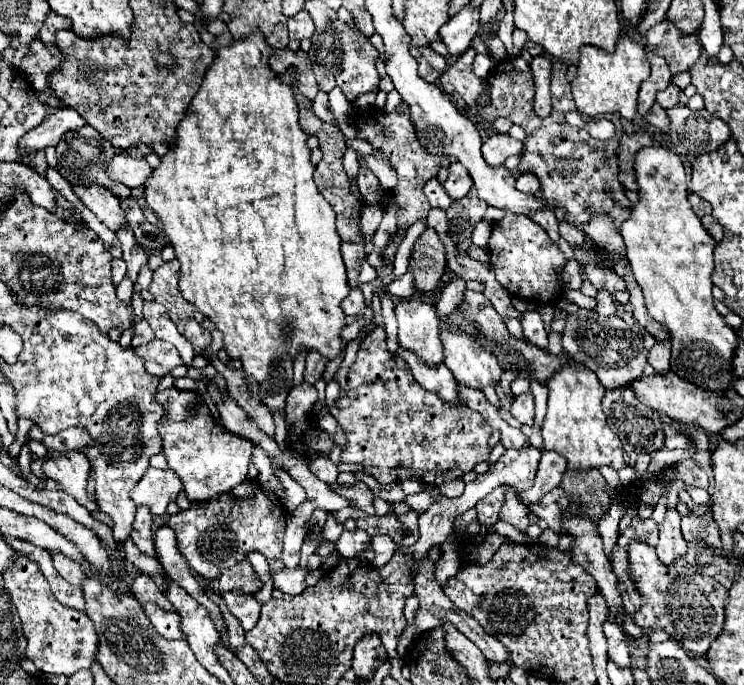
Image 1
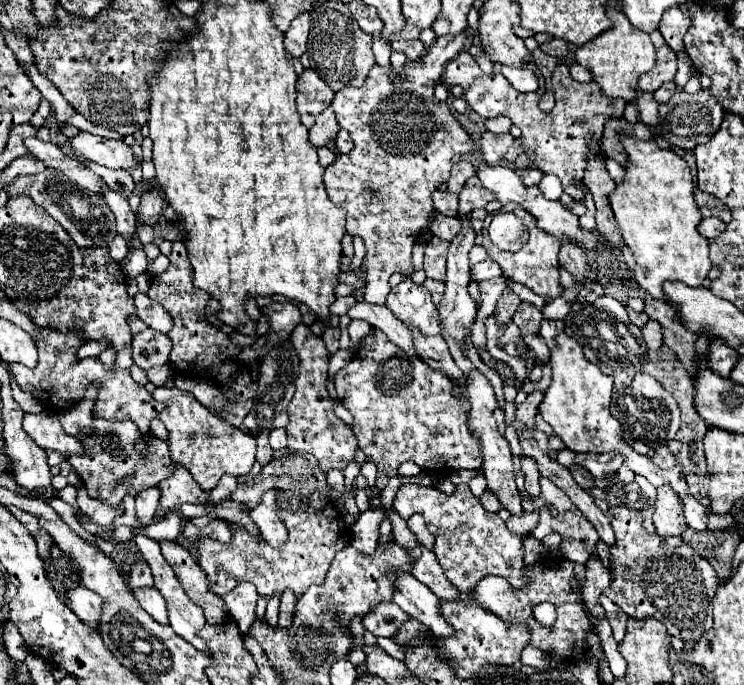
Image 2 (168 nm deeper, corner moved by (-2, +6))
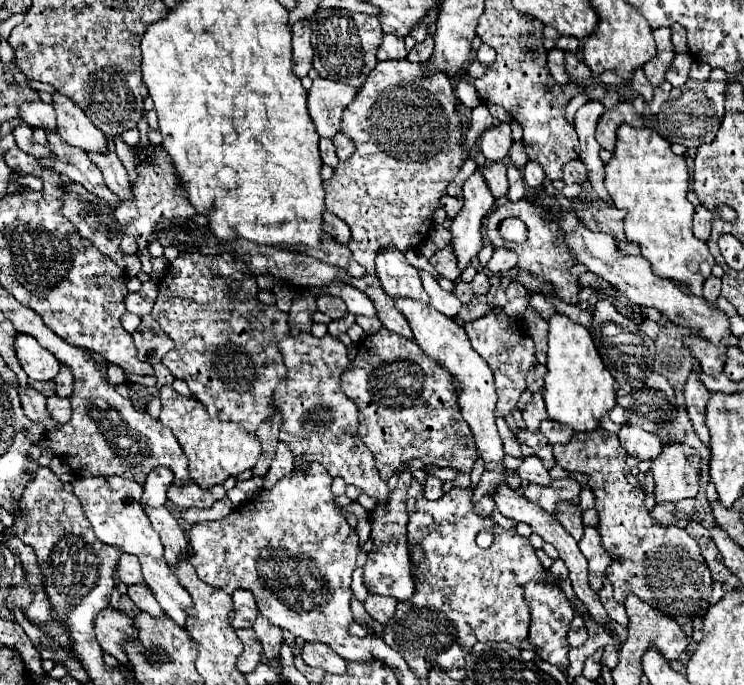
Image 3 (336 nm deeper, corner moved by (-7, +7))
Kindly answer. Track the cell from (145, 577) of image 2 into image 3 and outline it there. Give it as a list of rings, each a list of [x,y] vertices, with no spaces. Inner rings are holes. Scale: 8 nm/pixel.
[[[123,554],[119,564],[117,564],[117,574],[121,578],[121,582],[125,584],[133,584],[133,582],[141,582],[143,576],[139,574],[139,562],[137,558],[131,558],[129,554]]]

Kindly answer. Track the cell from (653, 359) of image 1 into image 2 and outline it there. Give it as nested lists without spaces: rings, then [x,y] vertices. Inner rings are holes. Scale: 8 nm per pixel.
[[[648,321],[642,329],[644,333],[644,341],[648,345],[648,349],[652,351],[658,351],[662,347],[662,329],[660,329],[660,323],[654,323],[654,321]]]

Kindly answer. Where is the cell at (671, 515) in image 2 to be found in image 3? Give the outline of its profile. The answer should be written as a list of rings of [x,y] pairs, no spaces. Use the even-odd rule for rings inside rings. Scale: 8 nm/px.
[[[667,442],[651,464],[657,502],[679,502],[699,492],[701,456],[687,444]]]

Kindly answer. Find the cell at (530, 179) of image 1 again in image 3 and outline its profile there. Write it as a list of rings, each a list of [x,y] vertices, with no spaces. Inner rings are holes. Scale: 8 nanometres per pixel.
[[[527,162],[527,166],[523,168],[525,184],[531,186],[531,188],[539,188],[543,184],[543,178],[545,178],[545,172],[539,166],[539,162]]]

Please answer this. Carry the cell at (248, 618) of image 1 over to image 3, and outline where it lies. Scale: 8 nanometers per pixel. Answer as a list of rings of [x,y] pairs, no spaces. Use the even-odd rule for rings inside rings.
[[[235,590],[233,598],[233,614],[229,618],[233,628],[251,628],[251,622],[257,618],[259,610],[255,606],[255,598],[247,590]]]

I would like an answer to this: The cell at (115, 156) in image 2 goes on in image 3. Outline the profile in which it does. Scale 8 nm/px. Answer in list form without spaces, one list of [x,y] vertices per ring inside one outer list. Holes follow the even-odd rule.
[[[53,92],[51,104],[57,114],[57,132],[59,136],[77,148],[83,148],[85,152],[103,152],[107,146],[107,136],[91,124],[91,120],[85,116],[85,112],[67,96]]]

